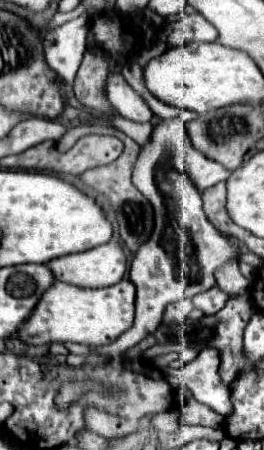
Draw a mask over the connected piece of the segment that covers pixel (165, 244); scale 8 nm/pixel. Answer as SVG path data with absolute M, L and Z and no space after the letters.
M179 118L159 120L147 144L139 150L133 166L133 184L151 202L155 212L155 228L149 240L139 246L131 262L129 276L137 288L135 324L115 342L95 348L99 354L115 356L129 350L159 326L159 318L163 318L167 304L203 292L205 282L209 284L207 288L215 286L217 282L213 272L217 272L229 260L241 260L243 248L239 242L221 234L205 216L201 192L195 188L193 180L185 172L185 162L179 158L181 140L185 140L185 130Z

